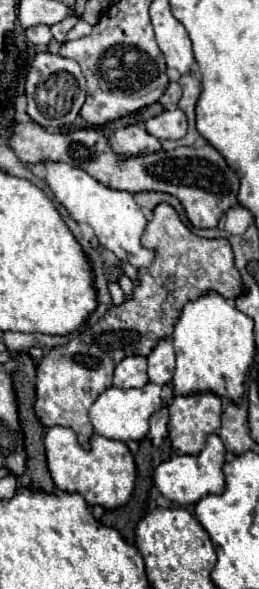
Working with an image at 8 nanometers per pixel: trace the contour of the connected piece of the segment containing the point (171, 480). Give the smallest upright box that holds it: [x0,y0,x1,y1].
[155,435,225,505]

